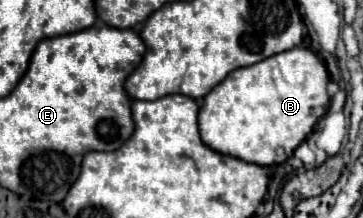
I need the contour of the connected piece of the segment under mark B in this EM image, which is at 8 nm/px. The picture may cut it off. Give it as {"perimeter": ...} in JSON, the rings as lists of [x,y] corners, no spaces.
{"perimeter":[[[292,48],[280,54],[274,54],[258,64],[238,68],[222,80],[214,90],[210,90],[200,106],[198,112],[198,128],[202,142],[218,154],[228,154],[240,158],[244,162],[252,162],[258,166],[274,166],[286,162],[296,146],[312,134],[316,122],[326,114],[330,104],[328,94],[328,70],[324,62],[308,48]]]}

